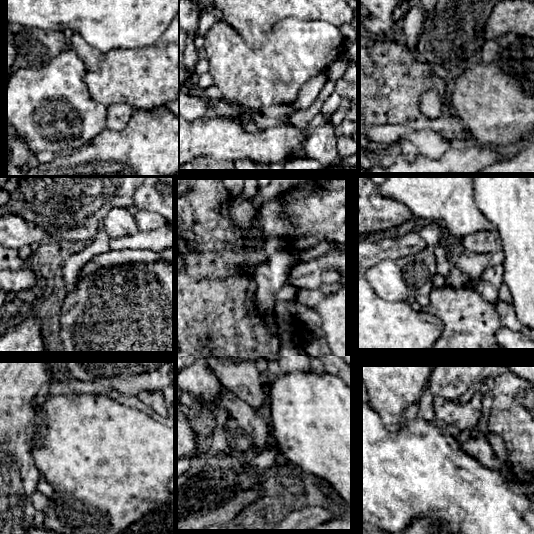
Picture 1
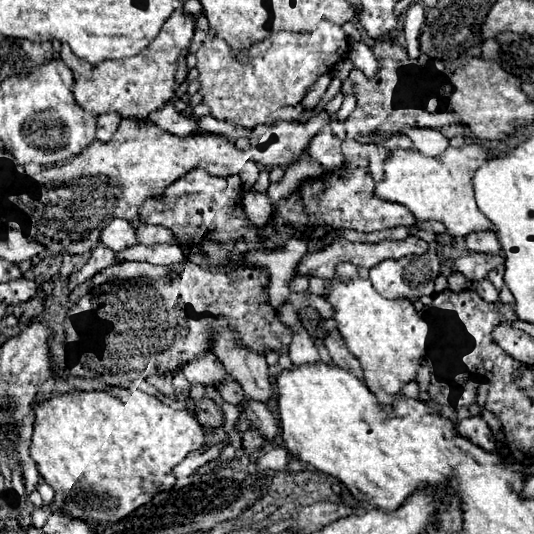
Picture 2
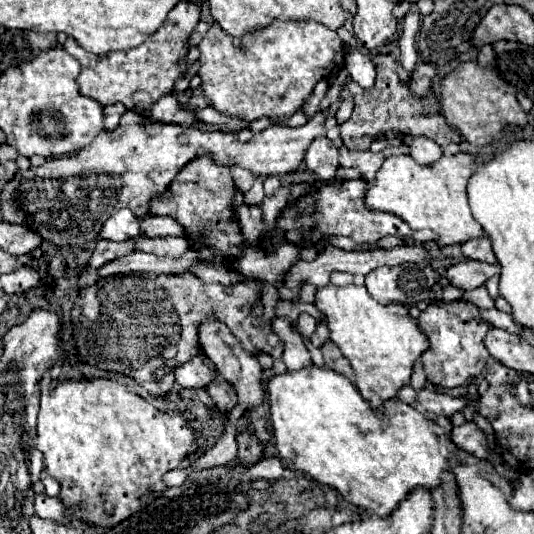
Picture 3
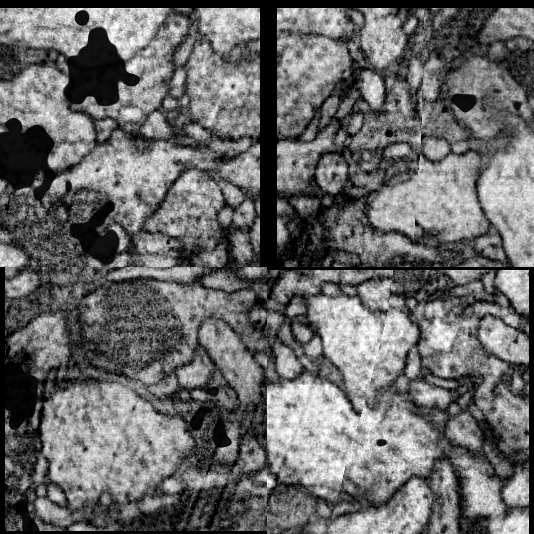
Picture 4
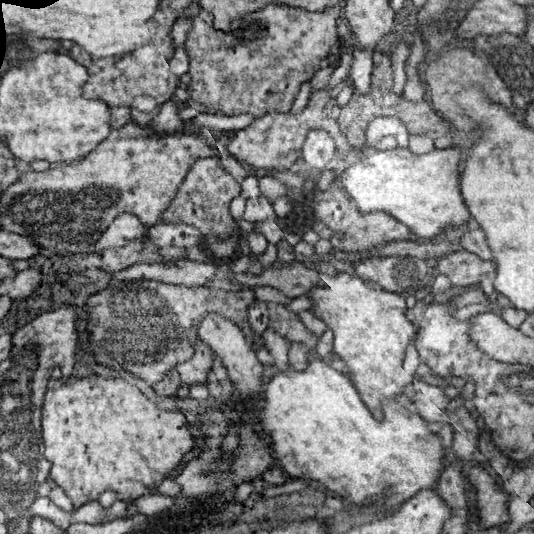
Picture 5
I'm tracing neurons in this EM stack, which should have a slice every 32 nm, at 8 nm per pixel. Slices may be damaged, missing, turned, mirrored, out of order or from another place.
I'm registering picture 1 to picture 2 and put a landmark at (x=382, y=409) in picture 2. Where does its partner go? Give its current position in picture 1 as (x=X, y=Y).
(x=384, y=427)

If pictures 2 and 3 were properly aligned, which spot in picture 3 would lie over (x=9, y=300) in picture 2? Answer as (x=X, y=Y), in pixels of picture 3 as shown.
(x=14, y=292)

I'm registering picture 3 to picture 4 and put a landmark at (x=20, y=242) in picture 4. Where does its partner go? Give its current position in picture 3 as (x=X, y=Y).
(x=29, y=225)

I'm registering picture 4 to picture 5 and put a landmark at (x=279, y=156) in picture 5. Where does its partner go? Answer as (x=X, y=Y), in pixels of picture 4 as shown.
(x=292, y=180)

